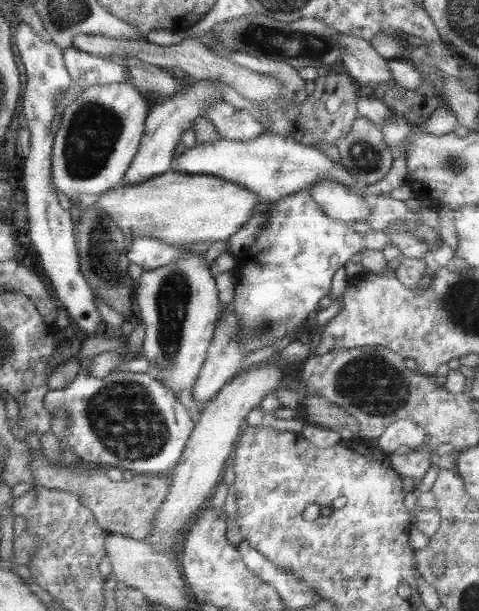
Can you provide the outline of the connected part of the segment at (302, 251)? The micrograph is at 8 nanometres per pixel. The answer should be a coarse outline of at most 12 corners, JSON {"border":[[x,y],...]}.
{"border":[[299,190],[235,257],[245,352],[300,331],[361,235]]}

